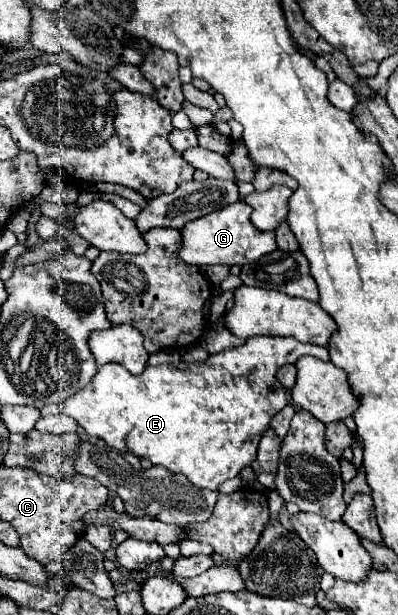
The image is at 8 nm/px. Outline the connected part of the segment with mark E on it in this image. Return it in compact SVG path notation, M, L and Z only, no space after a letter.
M259 336L259 338L249 338L249 340L247 340L243 346L239 346L239 348L229 348L229 350L223 350L223 352L219 352L219 354L213 354L213 356L209 356L203 364L183 364L183 366L179 366L179 368L175 368L175 366L165 366L165 364L163 364L163 366L155 366L155 368L153 368L153 366L147 366L145 372L143 372L141 376L133 376L131 372L127 372L127 370L125 370L123 366L119 366L119 364L107 364L107 366L101 366L101 368L97 370L95 378L93 378L81 392L77 392L75 396L67 398L67 402L63 402L61 408L63 408L63 412L69 414L81 428L85 428L85 432L87 432L89 436L99 436L99 438L103 438L111 448L115 448L115 450L119 450L119 452L133 452L133 454L139 456L139 458L147 458L149 462L161 464L161 466L169 468L169 470L175 472L175 474L187 476L187 480L193 482L193 484L199 486L199 488L215 490L215 488L217 488L219 484L223 484L225 480L239 476L241 470L247 468L247 466L257 458L259 440L261 440L263 432L269 428L271 418L273 418L279 410L283 410L283 408L289 404L285 388L279 386L281 382L277 380L277 372L279 372L279 368L281 368L283 364L295 364L301 356L315 356L315 358L321 358L321 360L329 360L329 350L323 348L323 346L315 346L315 344L303 344L303 342L295 340L295 338Z

